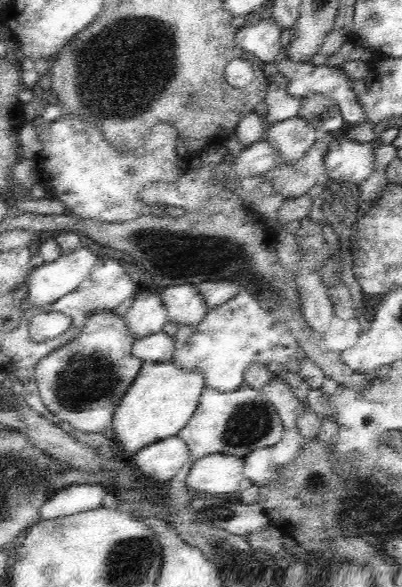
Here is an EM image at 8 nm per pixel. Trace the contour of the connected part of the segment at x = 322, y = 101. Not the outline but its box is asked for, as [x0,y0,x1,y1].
[299,92,345,134]

